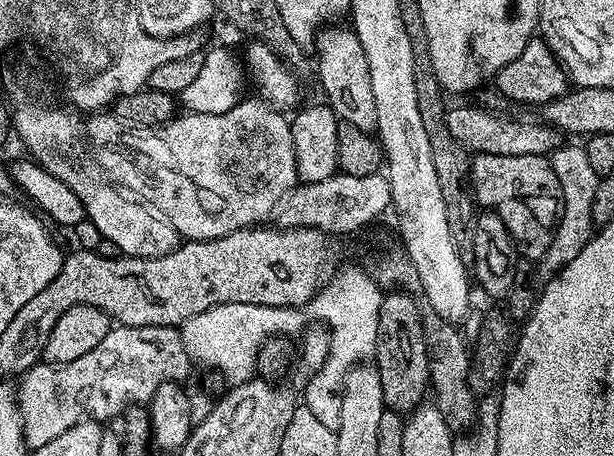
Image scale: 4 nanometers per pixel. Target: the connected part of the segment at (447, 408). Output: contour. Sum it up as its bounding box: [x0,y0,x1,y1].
[421,304,478,432]

